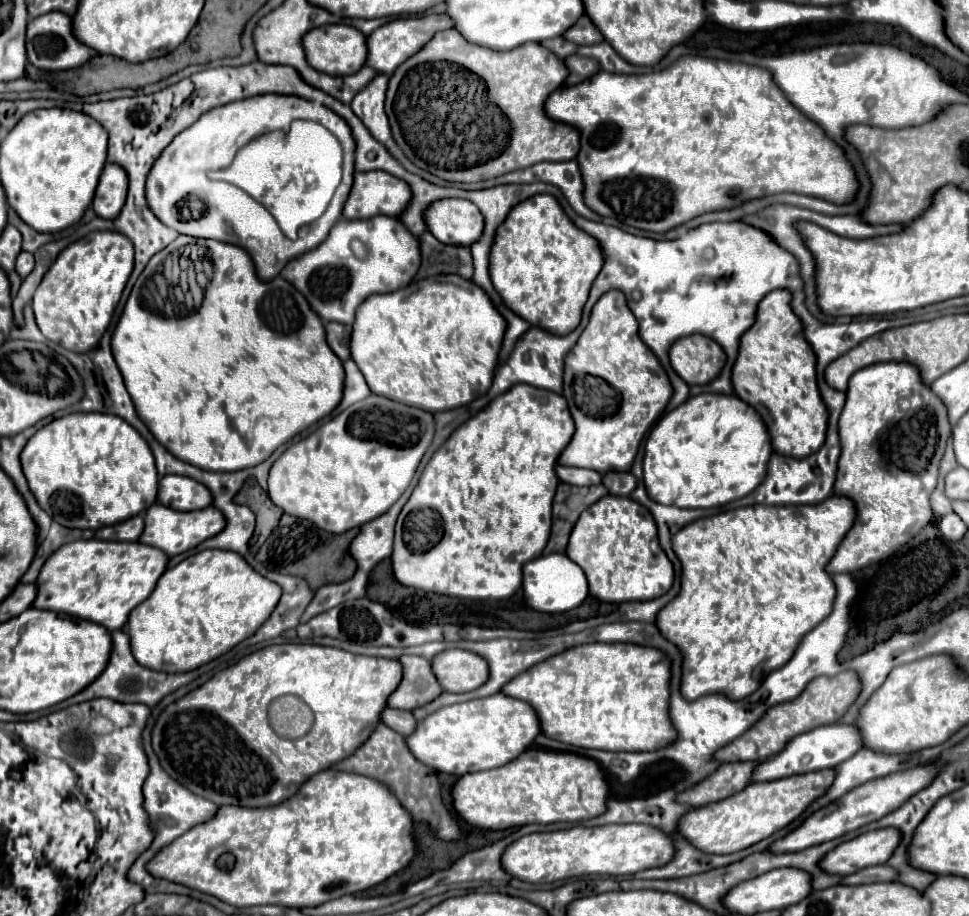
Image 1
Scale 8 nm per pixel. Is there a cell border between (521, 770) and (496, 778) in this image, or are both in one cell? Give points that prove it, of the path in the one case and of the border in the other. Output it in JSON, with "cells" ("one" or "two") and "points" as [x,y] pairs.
{"cells":"one","points":[[508,780]]}

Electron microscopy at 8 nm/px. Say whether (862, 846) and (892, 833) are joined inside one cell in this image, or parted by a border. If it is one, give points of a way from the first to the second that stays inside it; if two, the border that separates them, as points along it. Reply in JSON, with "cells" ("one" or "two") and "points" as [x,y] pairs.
{"cells":"one","points":[[877,839]]}

